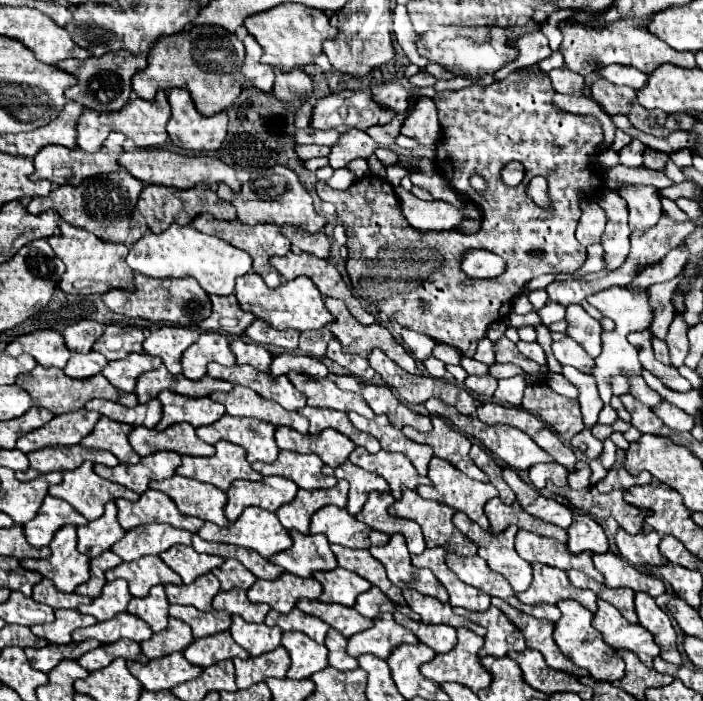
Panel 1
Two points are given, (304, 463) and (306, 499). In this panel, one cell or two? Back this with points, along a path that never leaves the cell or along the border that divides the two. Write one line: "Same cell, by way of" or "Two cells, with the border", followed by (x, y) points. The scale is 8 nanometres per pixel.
Two cells, with the border (299, 489), (319, 490), (333, 488), (339, 482), (339, 479)

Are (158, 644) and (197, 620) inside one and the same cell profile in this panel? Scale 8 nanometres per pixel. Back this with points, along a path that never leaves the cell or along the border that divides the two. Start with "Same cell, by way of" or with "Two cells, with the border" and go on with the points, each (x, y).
Two cells, with the border (169, 617), (177, 618), (186, 622), (186, 624), (188, 624), (188, 626), (190, 626), (190, 628), (192, 629), (192, 634), (195, 636), (195, 638)

